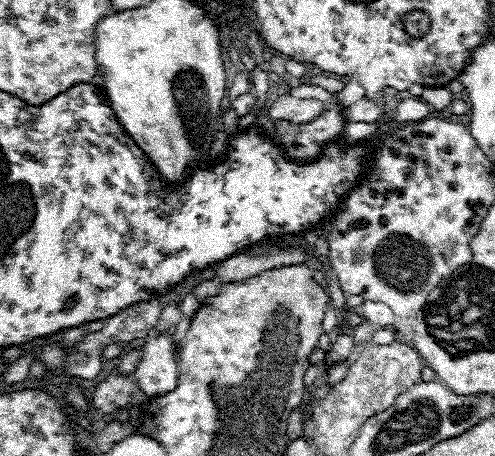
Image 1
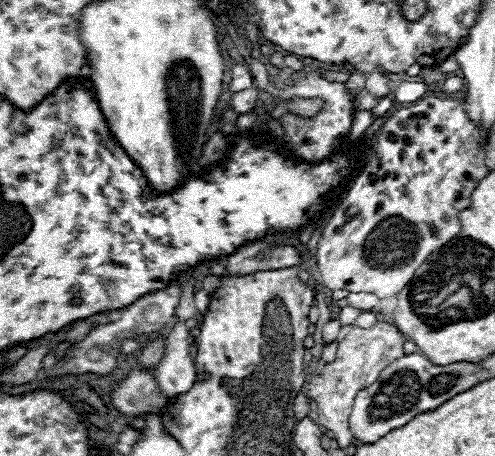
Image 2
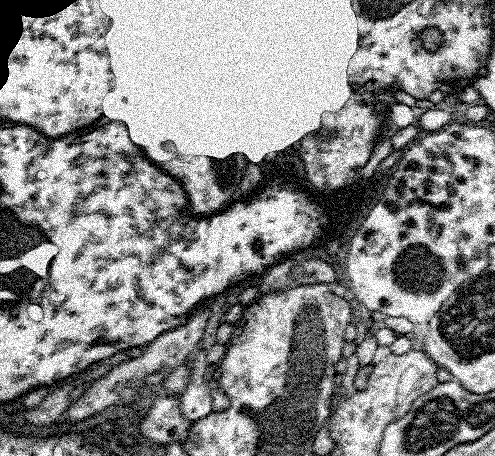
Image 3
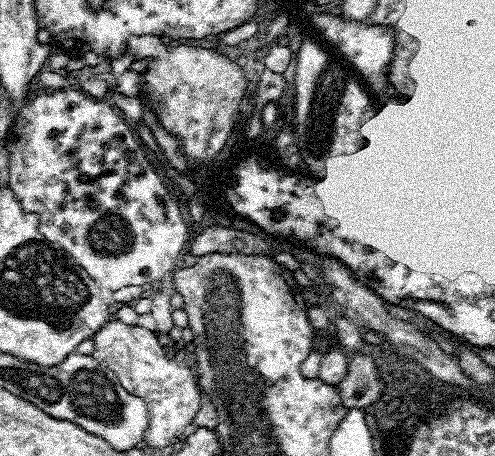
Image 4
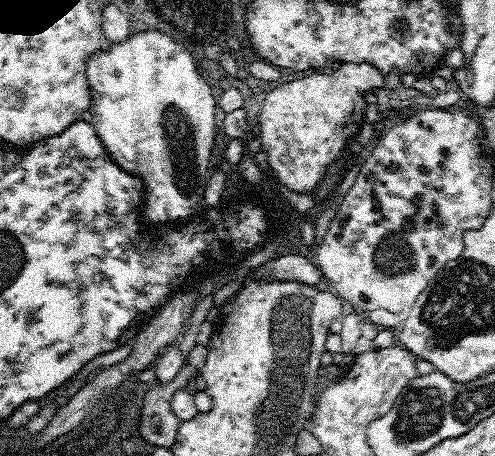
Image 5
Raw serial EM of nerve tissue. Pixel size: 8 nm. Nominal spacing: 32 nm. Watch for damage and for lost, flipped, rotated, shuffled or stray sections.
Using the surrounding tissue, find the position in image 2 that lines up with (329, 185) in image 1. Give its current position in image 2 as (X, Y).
(337, 178)

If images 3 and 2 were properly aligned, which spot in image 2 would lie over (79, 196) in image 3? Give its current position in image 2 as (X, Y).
(62, 176)

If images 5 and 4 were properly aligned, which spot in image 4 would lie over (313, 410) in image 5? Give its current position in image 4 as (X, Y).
(200, 384)

